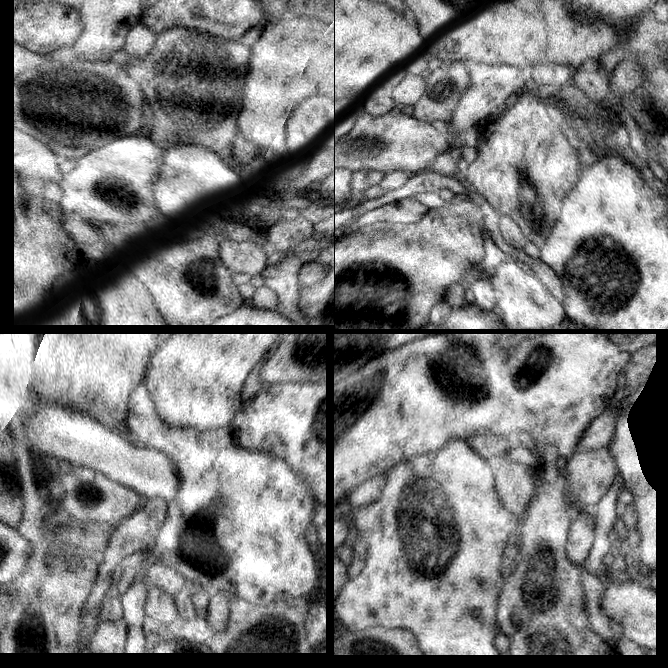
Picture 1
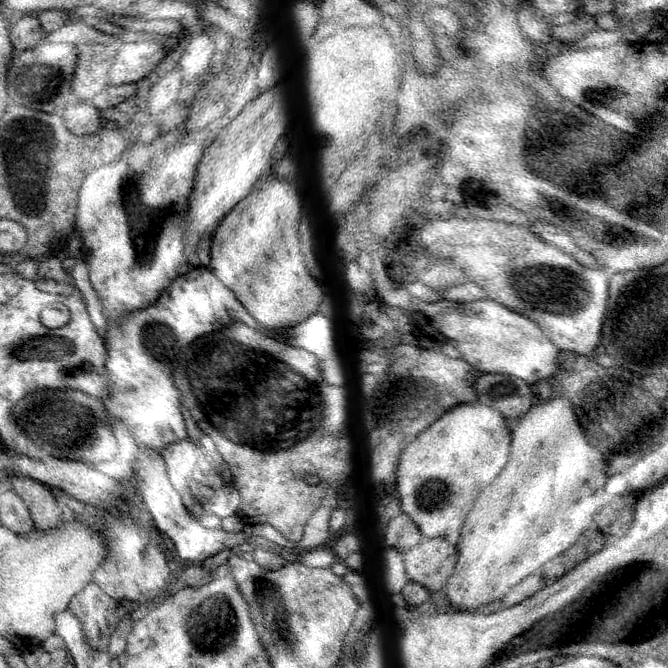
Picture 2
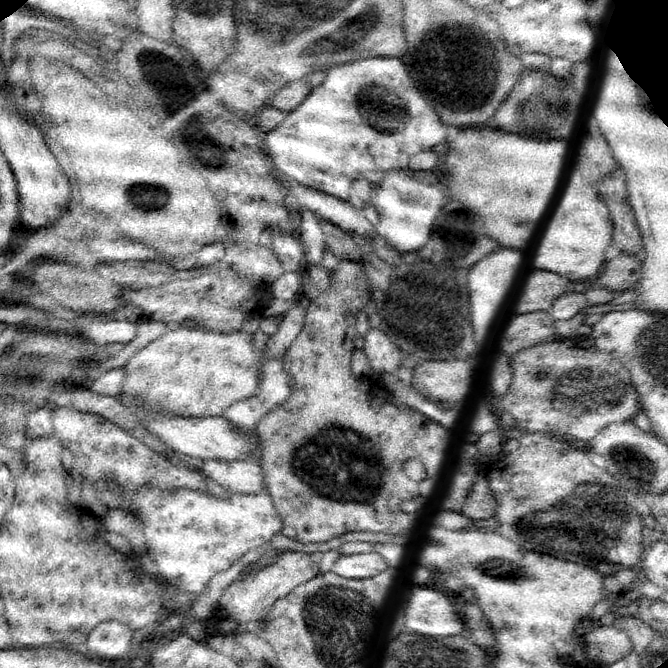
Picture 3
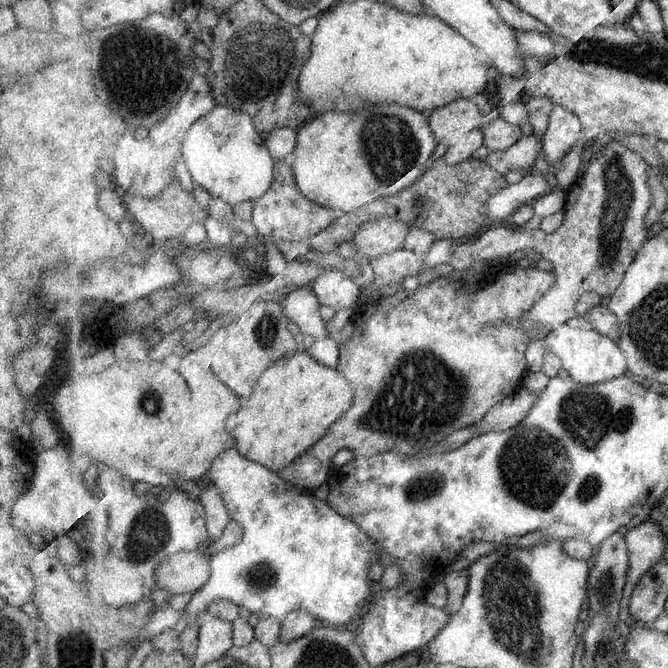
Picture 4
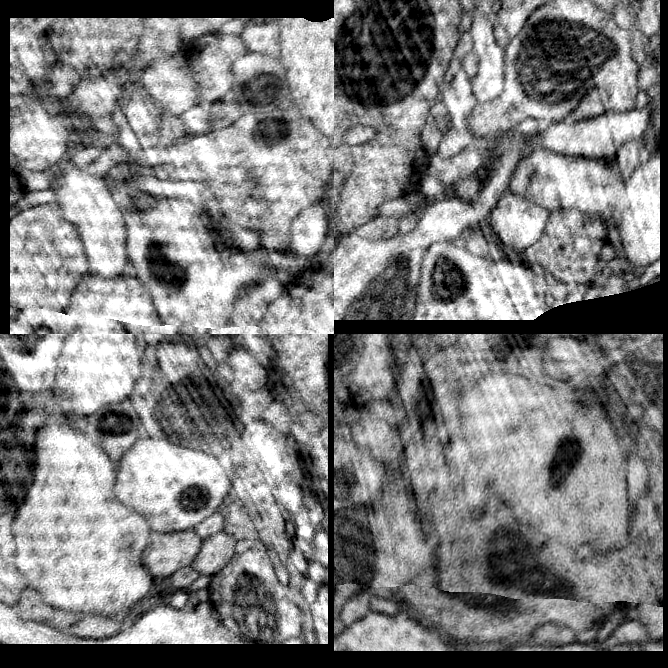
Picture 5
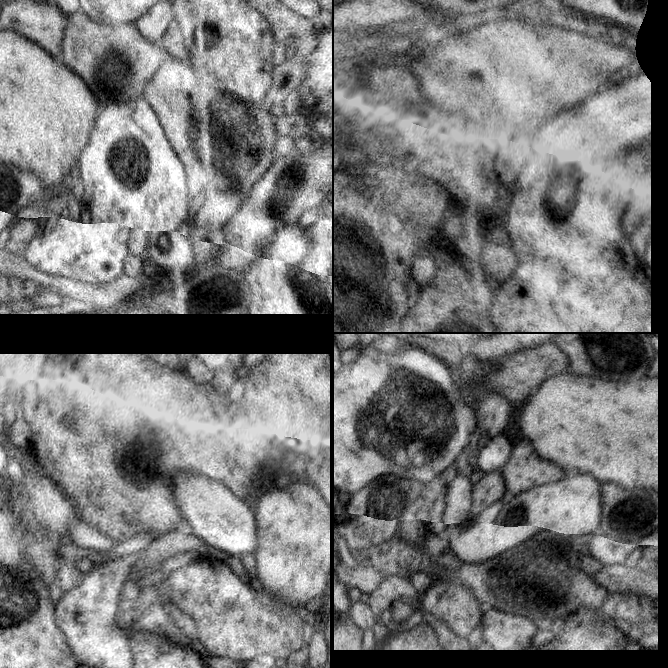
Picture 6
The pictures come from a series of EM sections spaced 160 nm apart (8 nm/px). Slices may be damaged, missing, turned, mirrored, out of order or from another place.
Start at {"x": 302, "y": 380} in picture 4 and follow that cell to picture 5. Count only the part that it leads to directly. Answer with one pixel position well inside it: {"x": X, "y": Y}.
{"x": 44, "y": 256}

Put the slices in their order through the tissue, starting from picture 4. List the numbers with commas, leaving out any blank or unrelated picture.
4, 1, 2, 5, 3, 6

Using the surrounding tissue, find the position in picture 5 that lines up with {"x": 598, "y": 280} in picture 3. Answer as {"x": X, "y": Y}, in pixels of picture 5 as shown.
{"x": 137, "y": 598}

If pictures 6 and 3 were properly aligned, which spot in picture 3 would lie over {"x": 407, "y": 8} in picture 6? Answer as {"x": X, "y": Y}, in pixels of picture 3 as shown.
{"x": 236, "y": 192}

